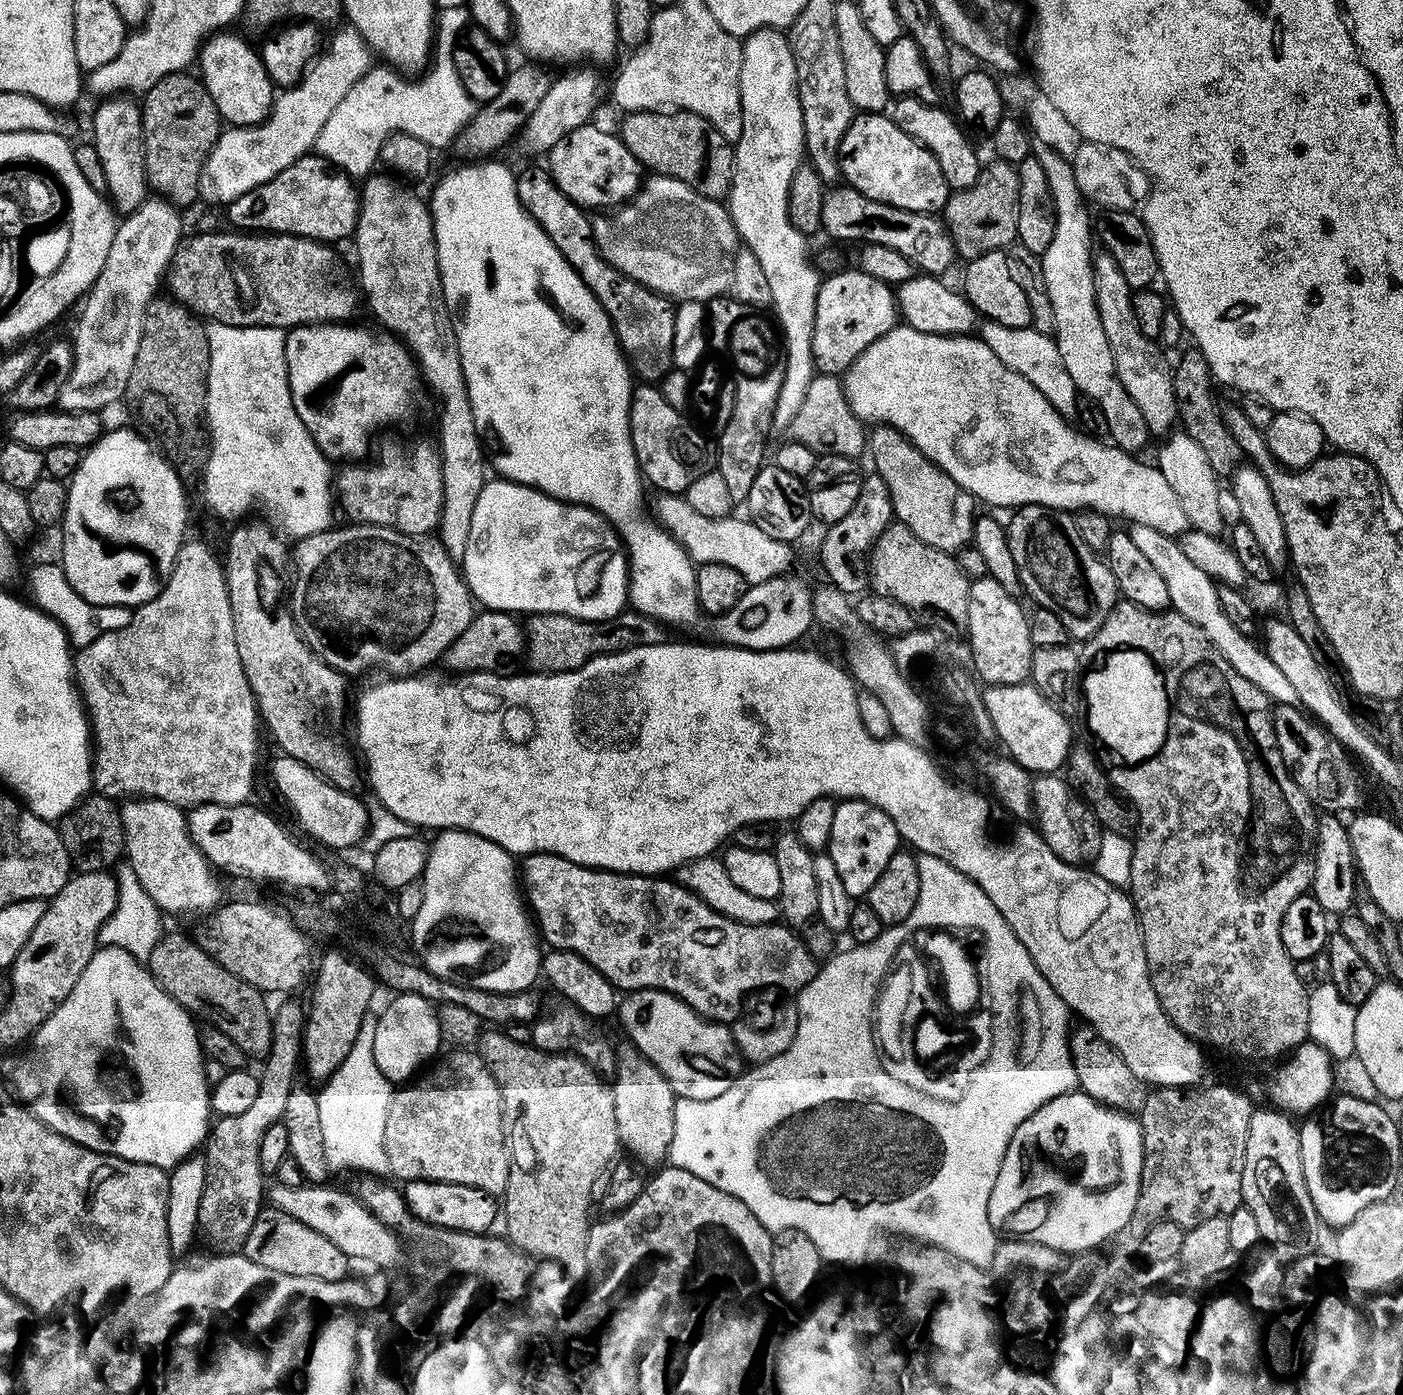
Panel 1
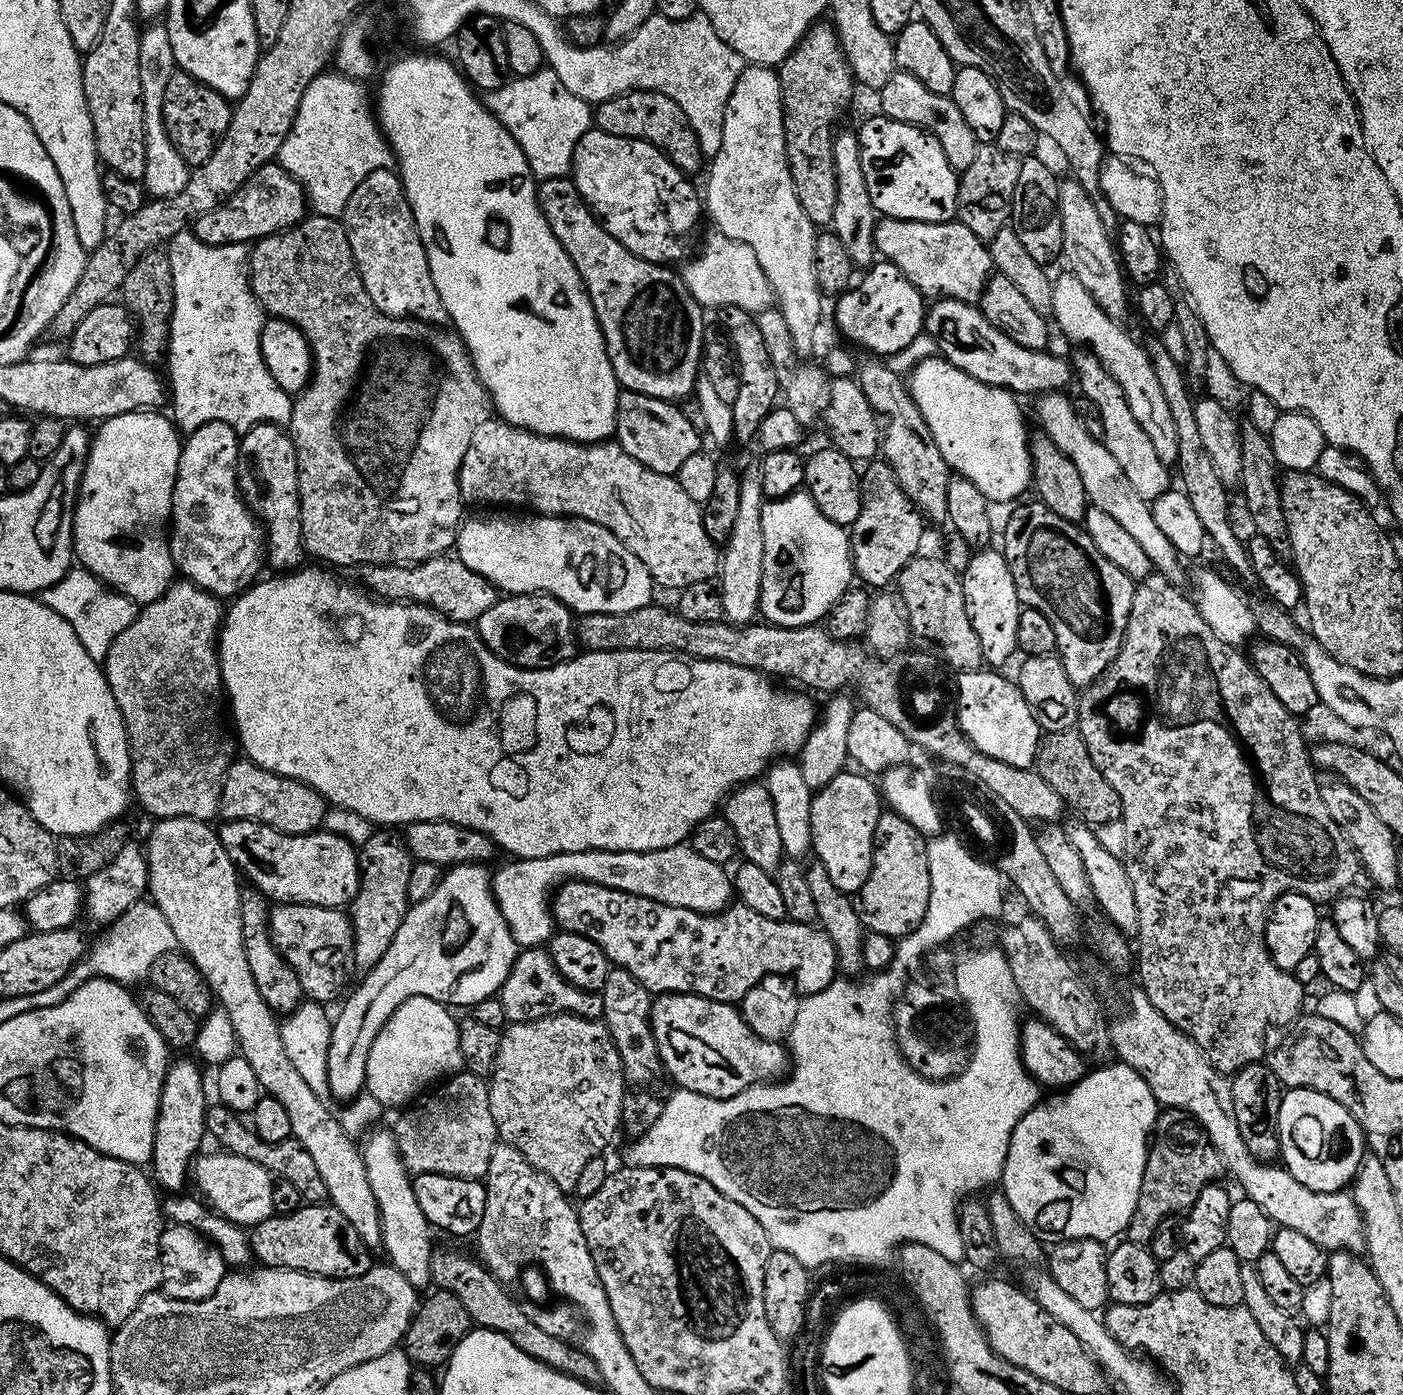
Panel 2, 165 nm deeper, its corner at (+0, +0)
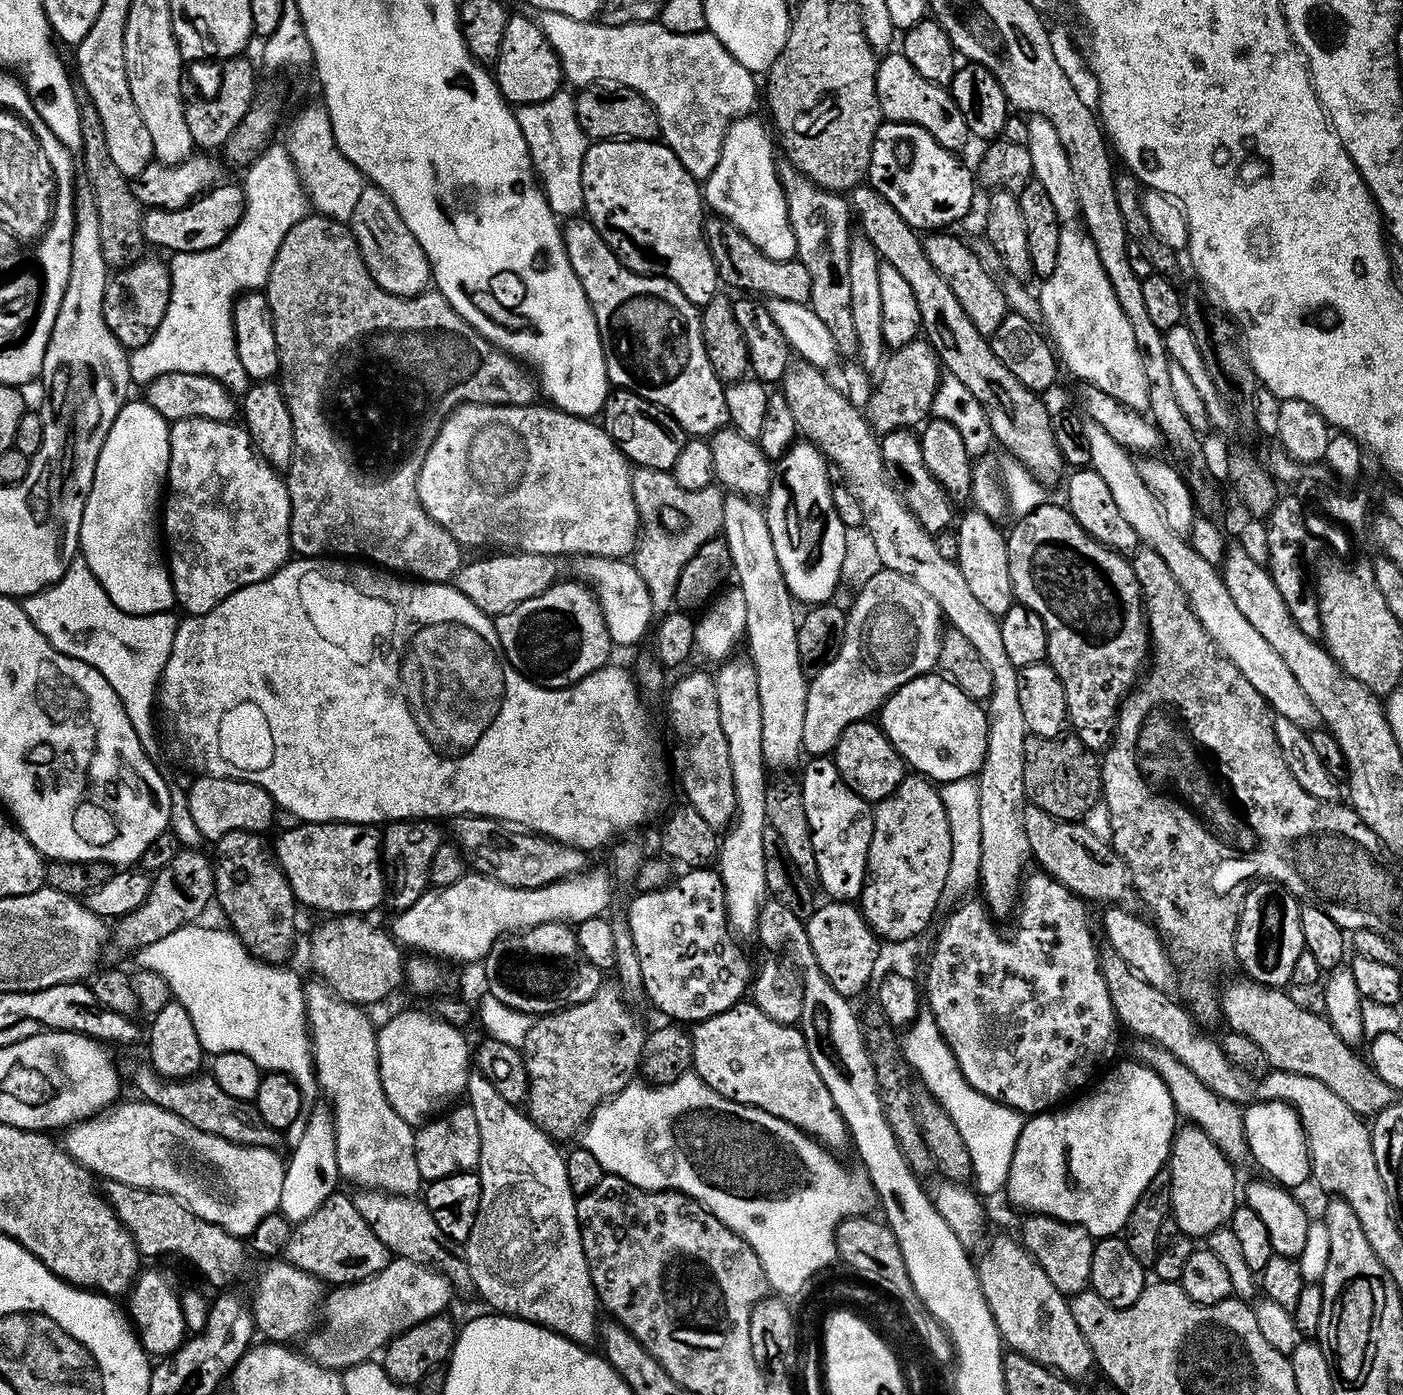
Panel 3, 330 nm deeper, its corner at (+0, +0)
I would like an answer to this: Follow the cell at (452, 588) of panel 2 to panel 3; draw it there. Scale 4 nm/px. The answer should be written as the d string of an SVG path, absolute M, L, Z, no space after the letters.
M504 550L499 554L484 554L481 560L472 560L461 563L454 577L454 586L478 610L482 610L490 618L495 618L514 610L526 598L534 598L542 594L551 584L557 583L560 572L557 557L543 556L533 552L518 552L515 550Z

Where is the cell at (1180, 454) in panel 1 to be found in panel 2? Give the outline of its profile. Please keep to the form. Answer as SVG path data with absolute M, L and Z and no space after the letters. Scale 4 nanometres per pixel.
M1064 270L1060 277L1057 275L1052 281L1051 319L1054 324L1056 320L1066 339L1073 340L1076 344L1085 344L1088 347L1085 349L1104 365L1114 382L1118 382L1118 386L1122 388L1126 406L1130 406L1138 426L1142 426L1142 430L1149 436L1158 458L1162 458L1166 465L1175 465L1179 458L1178 426L1174 426L1170 406L1166 406L1166 396L1162 394L1162 386L1154 375L1147 347L1143 343L1136 344L1135 338L1123 328L1125 325L1121 321L1110 319L1106 310L1102 310L1102 306L1098 306L1098 302L1090 298L1086 286L1082 286L1082 282L1078 282L1078 278L1068 270Z

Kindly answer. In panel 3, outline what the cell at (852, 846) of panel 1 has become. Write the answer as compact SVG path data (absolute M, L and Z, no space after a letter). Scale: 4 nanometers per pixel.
M813 756L807 761L804 773L798 776L800 797L806 806L806 822L810 822L810 834L814 842L814 858L816 859L816 880L824 887L825 897L836 902L856 902L860 899L860 891L864 889L864 875L868 869L868 851L872 837L873 805L863 800L846 782L842 782L842 774L838 774L835 759L828 756Z

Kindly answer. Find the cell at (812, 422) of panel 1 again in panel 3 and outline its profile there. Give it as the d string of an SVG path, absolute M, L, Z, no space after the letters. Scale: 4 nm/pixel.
M917 338L895 349L885 359L880 374L880 381L866 407L868 423L872 425L873 432L883 434L899 428L915 429L932 416L936 389L942 381L942 363L927 339Z

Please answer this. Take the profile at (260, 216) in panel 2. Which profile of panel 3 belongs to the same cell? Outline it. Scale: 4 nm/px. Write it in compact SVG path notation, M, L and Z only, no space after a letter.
M217 183L199 195L184 208L166 210L149 208L142 218L142 234L145 245L169 248L169 253L201 252L218 246L238 226L244 213L244 190L239 183Z

